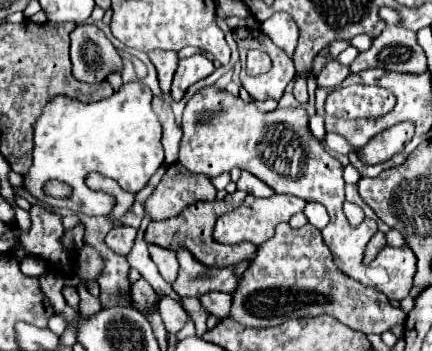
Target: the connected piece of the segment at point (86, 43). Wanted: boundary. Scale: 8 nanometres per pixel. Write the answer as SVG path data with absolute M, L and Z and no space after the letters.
M92 22L78 24L70 34L70 60L76 80L96 84L112 72L122 72L122 58L106 34Z

